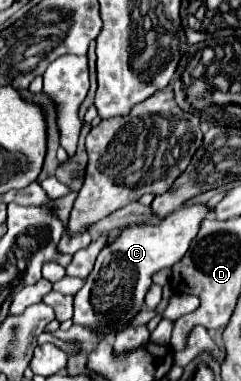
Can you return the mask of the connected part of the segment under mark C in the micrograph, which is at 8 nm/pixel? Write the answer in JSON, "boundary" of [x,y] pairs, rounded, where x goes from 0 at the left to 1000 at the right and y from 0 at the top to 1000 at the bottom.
{"boundary":[[[797,538],[739,549],[664,585],[523,596],[465,643],[415,659],[349,753],[307,774],[299,843],[398,869],[415,885],[523,864],[523,853],[589,816],[631,727],[672,706],[722,701],[772,669],[788,633],[813,622],[830,580],[855,564],[855,538]]]}

